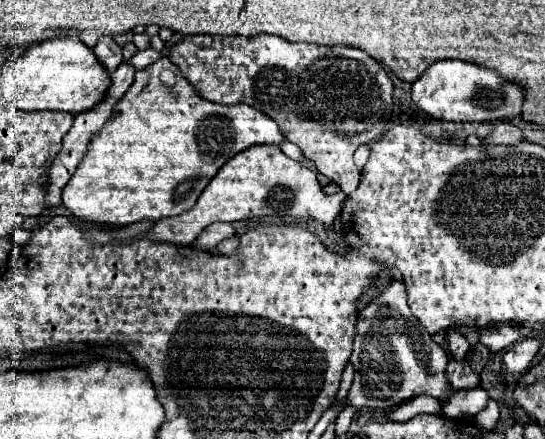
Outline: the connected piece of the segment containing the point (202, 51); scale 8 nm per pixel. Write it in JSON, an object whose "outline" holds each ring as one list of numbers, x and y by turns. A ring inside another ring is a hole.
{"outline":[[193,35,183,37,181,43,169,49,169,59,179,67,185,79,195,87,197,95,221,103,221,105,251,105,265,115,269,115,277,125,283,137,295,143,305,159,309,159,317,173,325,175,341,187,343,193,351,193,359,185,361,171,353,163,353,153,359,145,379,139,393,113,393,83,387,71,365,51,349,45,309,45,309,43,289,43,275,35,257,35,257,37,211,37,211,35]]}

